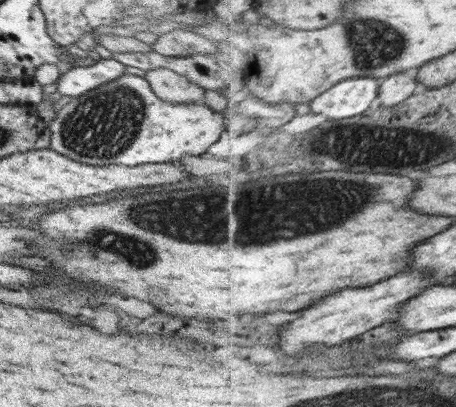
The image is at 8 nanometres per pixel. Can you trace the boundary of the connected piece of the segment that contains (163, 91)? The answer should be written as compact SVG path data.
M169 68L151 69L146 71L144 78L150 83L155 95L167 103L203 104L215 100L203 87Z

